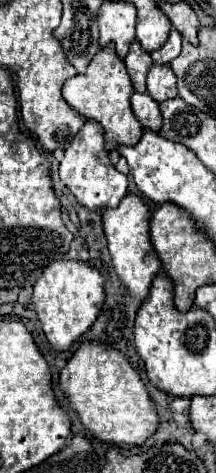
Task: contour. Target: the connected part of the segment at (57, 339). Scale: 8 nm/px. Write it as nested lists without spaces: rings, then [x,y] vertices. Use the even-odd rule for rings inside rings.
[[[61,259],[49,263],[33,287],[33,303],[37,307],[37,317],[41,321],[47,341],[57,351],[67,351],[69,345],[95,323],[103,301],[105,279],[93,265],[83,261]]]

